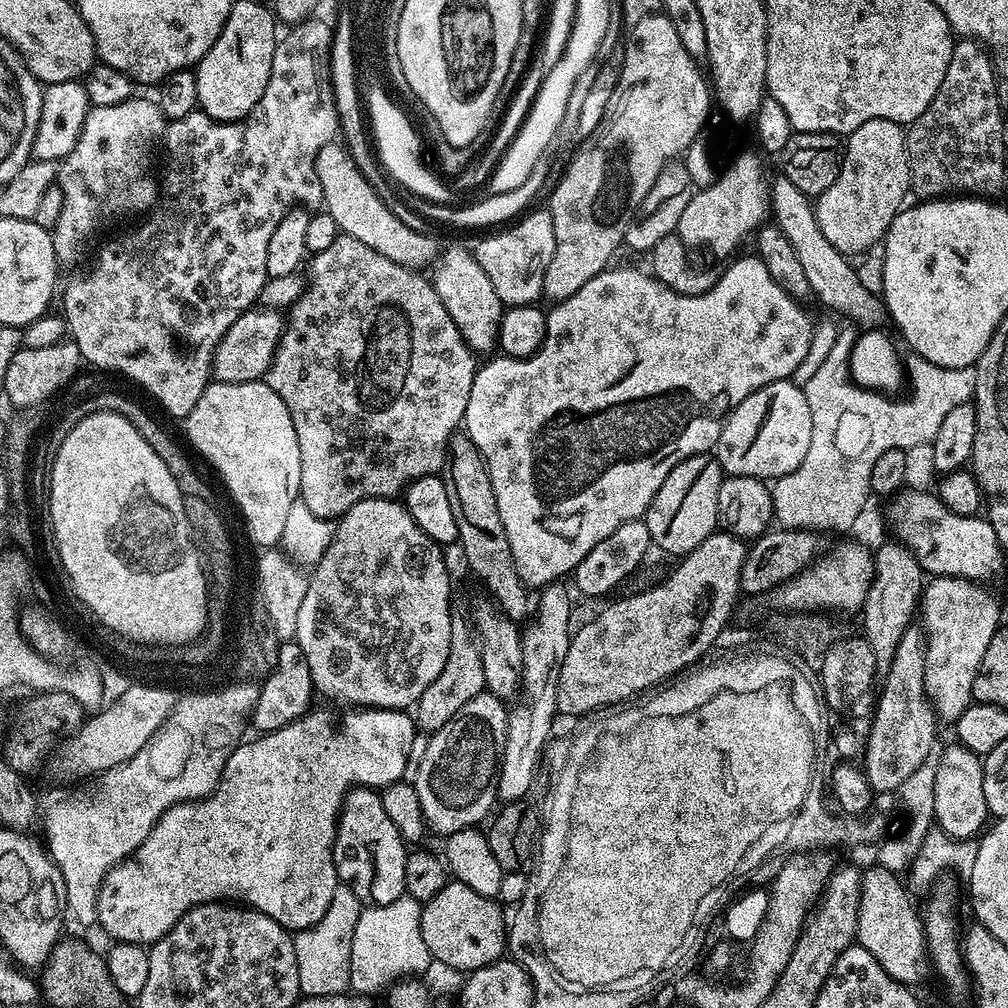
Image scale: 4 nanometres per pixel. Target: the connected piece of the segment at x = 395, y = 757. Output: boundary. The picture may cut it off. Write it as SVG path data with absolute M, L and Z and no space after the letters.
M319 706L313 707L306 715L301 716L299 720L290 722L286 726L282 726L277 732L266 732L257 735L255 738L257 740L252 740L249 744L244 744L245 742L237 743L236 749L230 754L230 758L226 762L226 766L222 770L222 778L220 779L220 784L214 789L212 795L204 797L202 800L185 800L183 804L175 804L170 806L170 810L166 810L162 814L162 818L158 818L158 822L153 826L151 834L148 839L144 840L138 850L133 852L131 856L126 860L120 861L120 863L115 864L111 870L106 874L106 878L102 882L102 886L98 890L98 924L99 927L104 927L106 931L112 935L111 939L116 942L134 942L135 944L143 944L145 946L151 946L156 943L157 940L163 938L163 936L171 930L172 927L178 922L180 918L187 911L194 907L199 906L199 904L210 904L214 902L239 902L241 905L250 907L260 911L264 915L268 915L274 921L280 923L282 927L289 930L299 930L301 928L309 928L314 926L314 922L318 922L322 918L322 914L326 914L326 910L330 910L330 898L334 898L334 890L336 889L338 883L338 877L336 874L336 867L334 866L334 858L332 857L332 844L336 841L336 823L340 820L340 808L344 805L344 798L349 792L353 791L355 788L374 788L377 790L383 790L386 786L396 783L398 780L405 779L406 773L404 771L409 771L410 761L413 759L412 747L416 744L416 736L418 737L418 729L416 727L416 721L407 711L397 710L395 708L358 708L355 706L349 707L347 710L340 710L344 712L335 712L332 708L319 708Z

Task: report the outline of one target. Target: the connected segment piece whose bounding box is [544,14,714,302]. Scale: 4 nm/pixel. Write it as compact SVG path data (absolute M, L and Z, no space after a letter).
M644 14L629 30L628 41L623 42L622 49L620 75L614 80L616 89L609 94L596 129L573 154L546 204L554 222L554 258L550 258L550 266L546 266L544 296L552 302L570 298L570 294L582 290L590 278L613 263L612 255L622 248L624 236L646 194L650 194L664 168L679 161L691 144L701 139L703 132L700 131L708 120L708 111L714 108L714 96L705 73L704 76L700 73L698 60L682 46L674 23L667 15Z

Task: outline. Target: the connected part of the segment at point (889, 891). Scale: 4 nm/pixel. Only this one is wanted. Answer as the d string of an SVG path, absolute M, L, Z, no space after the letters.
M879 866L864 868L860 877L860 905L856 940L874 955L878 964L900 984L916 986L925 974L926 937L924 920L912 905L913 897L897 873Z

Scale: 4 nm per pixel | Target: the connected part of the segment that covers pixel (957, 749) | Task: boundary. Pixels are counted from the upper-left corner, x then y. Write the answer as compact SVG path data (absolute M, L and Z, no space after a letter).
M952 742L952 745L949 743L938 762L935 775L933 812L935 827L945 832L951 839L970 840L979 837L990 820L986 806L986 790L982 790L983 781L983 759L959 742Z

